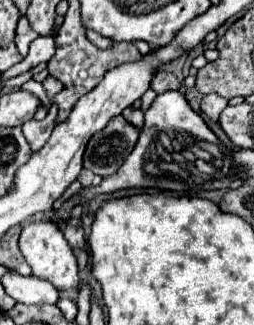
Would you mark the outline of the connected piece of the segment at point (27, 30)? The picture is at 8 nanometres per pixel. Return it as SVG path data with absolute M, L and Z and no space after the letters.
M20 17L18 27L16 27L16 45L18 45L18 49L20 49L20 53L22 53L24 57L26 57L26 53L28 53L28 45L30 45L36 37L38 37L38 33L32 31L32 27L30 27L28 21L26 21L26 17Z

